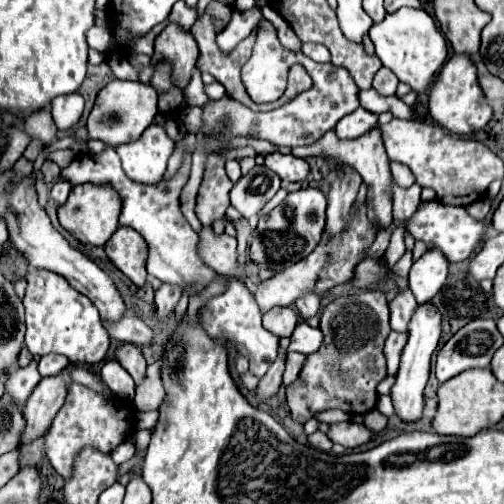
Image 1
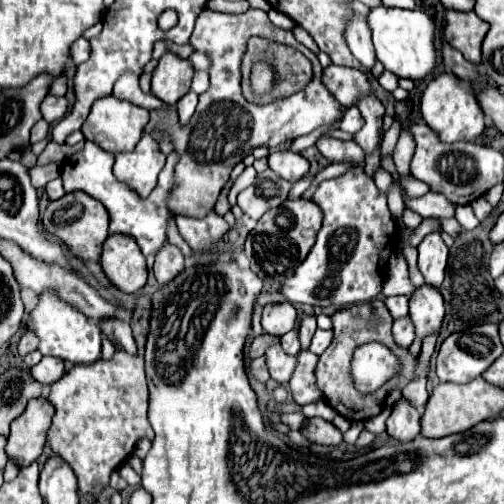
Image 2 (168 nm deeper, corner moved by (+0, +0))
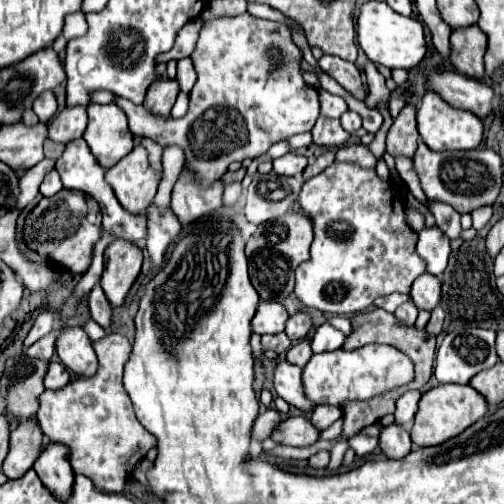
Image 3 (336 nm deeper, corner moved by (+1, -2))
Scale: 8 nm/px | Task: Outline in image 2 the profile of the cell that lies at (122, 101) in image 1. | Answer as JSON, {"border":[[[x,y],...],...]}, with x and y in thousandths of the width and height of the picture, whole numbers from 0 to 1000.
{"border":[[[210,190],[183,206],[183,218],[163,250],[163,266],[171,278],[183,278],[202,298],[218,306],[234,306],[234,302],[254,302],[274,286],[290,242],[294,242],[294,218],[270,214],[266,206],[254,206],[254,202],[238,202],[226,190]]]}

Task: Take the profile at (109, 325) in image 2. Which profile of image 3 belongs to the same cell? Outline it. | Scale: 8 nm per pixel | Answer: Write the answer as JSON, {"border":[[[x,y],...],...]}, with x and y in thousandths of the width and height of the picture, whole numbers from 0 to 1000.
{"border":[[[188,567],[181,579],[177,579],[177,615],[181,615],[181,627],[185,635],[208,651],[208,655],[220,655],[220,631],[224,631],[224,611],[204,579],[200,567]]]}

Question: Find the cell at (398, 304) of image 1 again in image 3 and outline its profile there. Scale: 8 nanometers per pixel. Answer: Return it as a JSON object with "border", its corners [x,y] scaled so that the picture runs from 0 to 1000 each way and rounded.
{"border":[[[772,583],[772,587],[760,587],[760,591],[748,591],[744,595],[744,607],[768,615],[768,619],[784,619],[800,599],[808,599],[812,587],[808,583]]]}

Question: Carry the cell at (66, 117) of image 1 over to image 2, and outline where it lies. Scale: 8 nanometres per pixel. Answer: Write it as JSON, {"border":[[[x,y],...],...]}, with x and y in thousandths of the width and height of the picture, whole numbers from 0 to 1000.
{"border":[[[95,187],[91,194],[87,194],[87,202],[83,202],[83,234],[91,238],[91,242],[115,242],[119,234],[127,234],[127,226],[135,222],[135,198],[123,190],[123,194],[115,194],[115,190],[103,190],[103,187]]]}

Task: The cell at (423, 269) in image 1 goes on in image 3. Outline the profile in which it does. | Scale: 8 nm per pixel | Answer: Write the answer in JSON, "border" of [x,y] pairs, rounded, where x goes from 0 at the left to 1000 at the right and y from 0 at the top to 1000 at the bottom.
{"border":[[[839,452],[831,460],[831,476],[827,476],[827,504],[835,508],[835,516],[847,528],[847,540],[859,548],[875,548],[883,528],[887,528],[887,512],[891,512],[891,472],[867,452]]]}

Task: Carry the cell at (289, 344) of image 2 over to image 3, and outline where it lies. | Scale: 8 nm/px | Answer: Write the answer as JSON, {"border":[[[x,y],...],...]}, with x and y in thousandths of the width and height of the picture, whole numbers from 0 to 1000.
{"border":[[[593,619],[585,627],[577,627],[569,635],[569,647],[565,647],[565,663],[573,667],[577,679],[589,679],[597,671],[605,671],[605,663],[613,659],[617,651],[617,627],[605,623],[605,619]]]}

